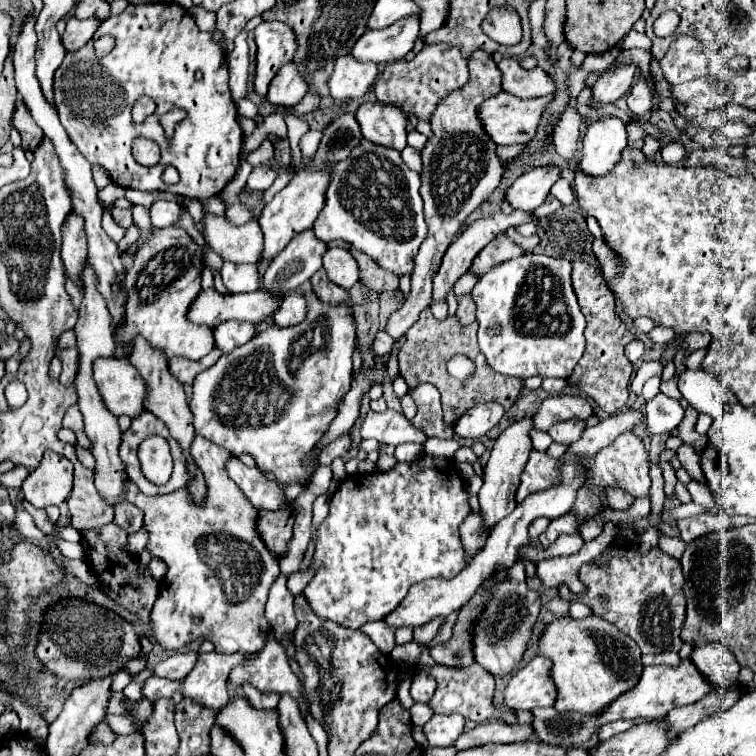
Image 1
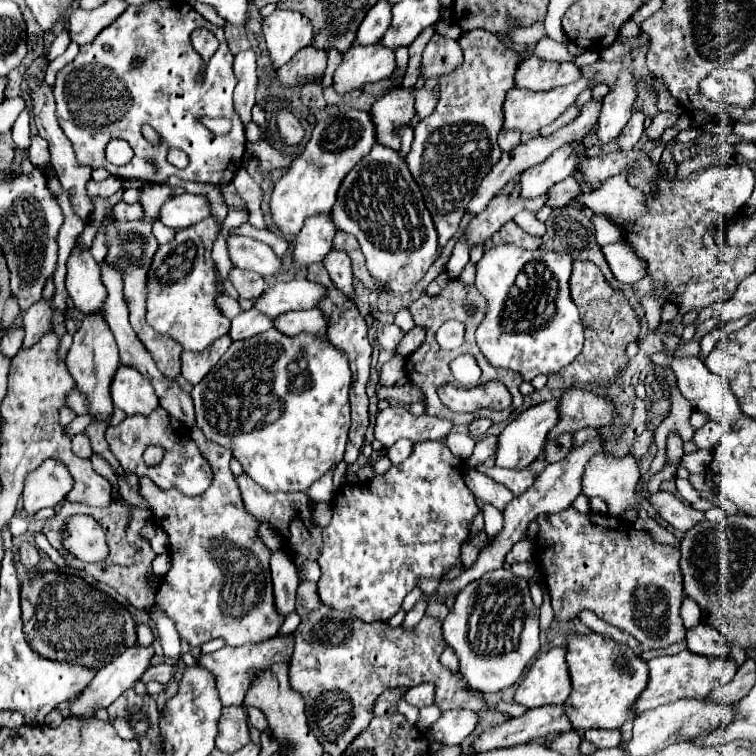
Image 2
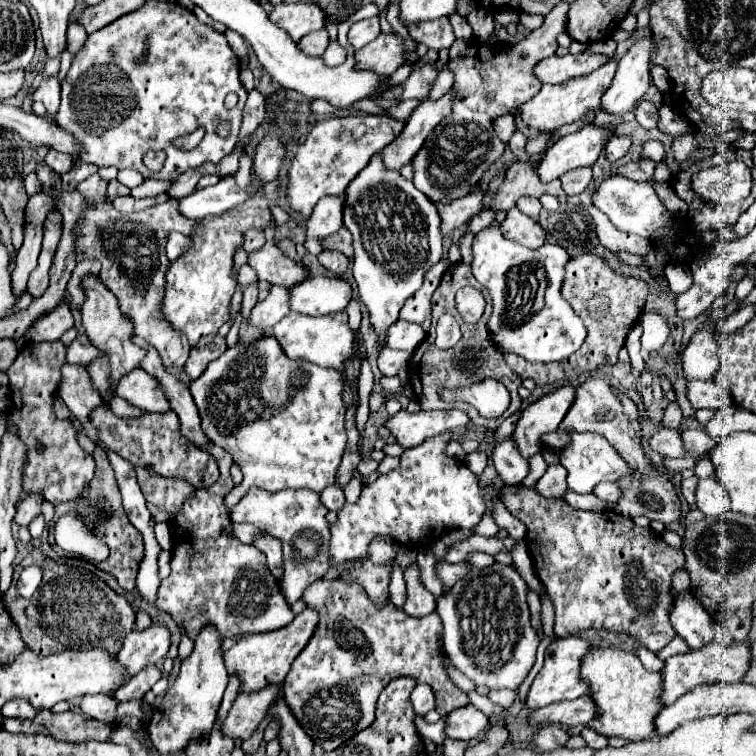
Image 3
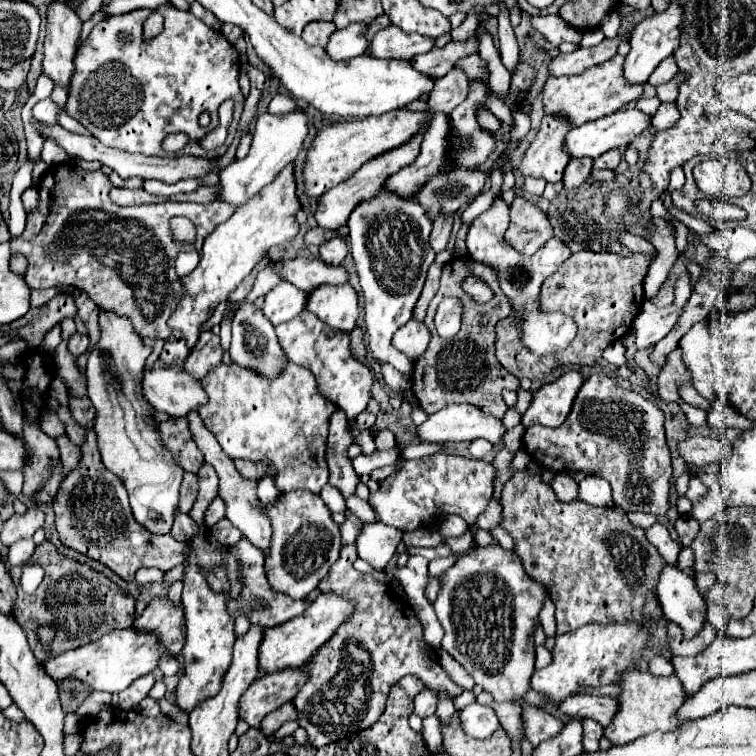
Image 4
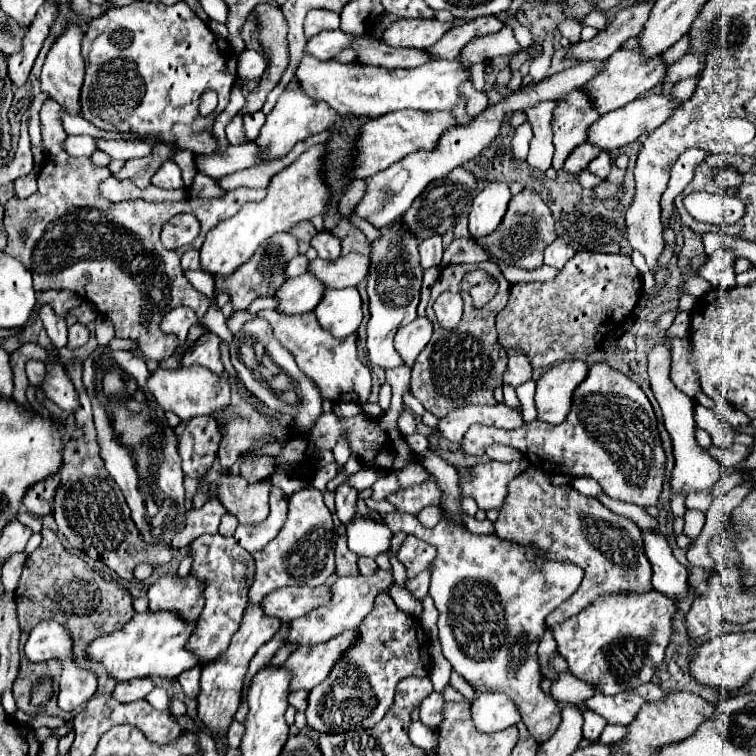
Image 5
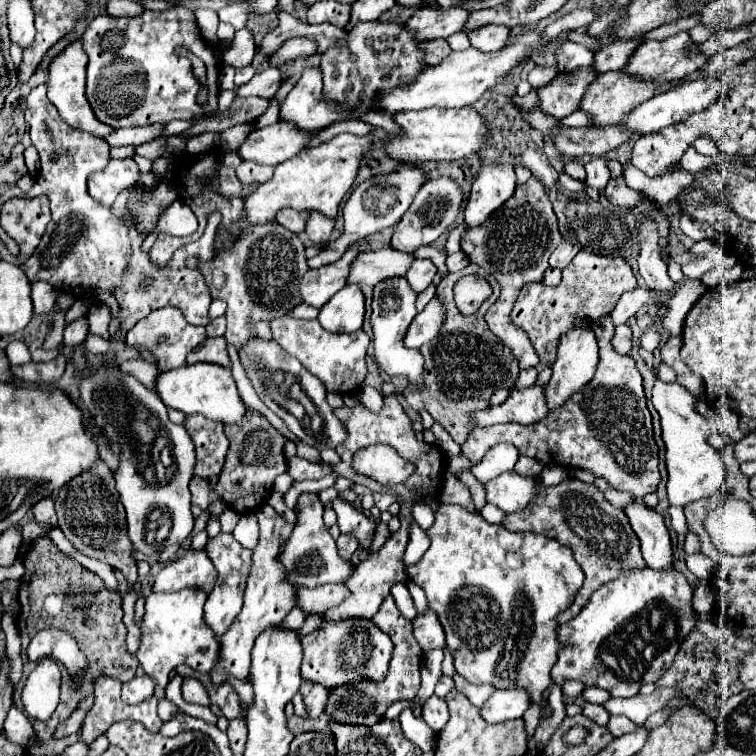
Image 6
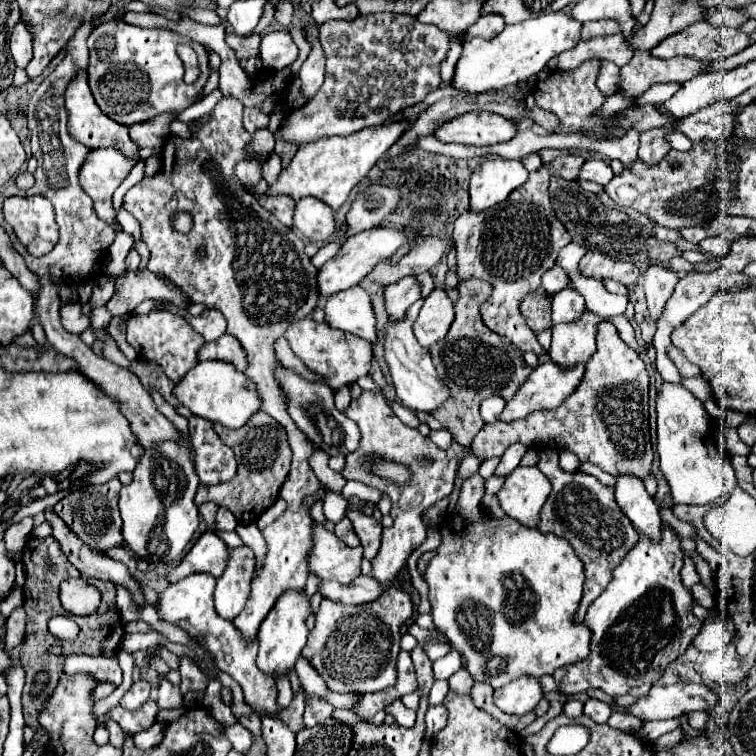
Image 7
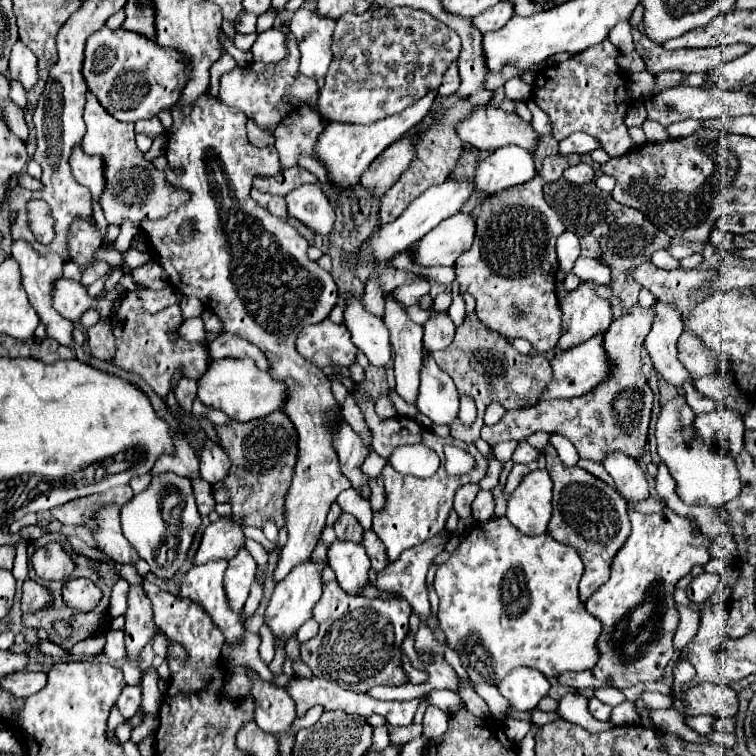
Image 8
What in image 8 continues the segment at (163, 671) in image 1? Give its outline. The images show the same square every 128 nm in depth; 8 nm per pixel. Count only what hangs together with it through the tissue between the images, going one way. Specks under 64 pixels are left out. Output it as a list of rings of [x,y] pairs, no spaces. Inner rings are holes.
[[[126,686],[124,692],[120,694],[120,698],[116,702],[116,708],[120,710],[120,714],[126,720],[136,712],[136,708],[140,704],[140,694],[142,694],[142,688],[140,686]]]

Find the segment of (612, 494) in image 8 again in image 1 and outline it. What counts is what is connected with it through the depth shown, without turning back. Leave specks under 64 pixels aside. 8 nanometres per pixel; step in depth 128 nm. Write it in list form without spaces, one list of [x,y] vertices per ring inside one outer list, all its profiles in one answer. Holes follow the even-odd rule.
[[[614,540],[610,552],[602,552],[600,560],[584,562],[578,570],[578,578],[588,586],[584,596],[576,596],[566,584],[560,584],[558,594],[566,602],[580,600],[592,608],[596,616],[614,624],[620,632],[628,634],[642,650],[642,654],[658,654],[682,648],[680,632],[684,626],[686,598],[682,594],[682,568],[676,558],[652,548],[648,552],[636,550],[636,546],[624,540]]]

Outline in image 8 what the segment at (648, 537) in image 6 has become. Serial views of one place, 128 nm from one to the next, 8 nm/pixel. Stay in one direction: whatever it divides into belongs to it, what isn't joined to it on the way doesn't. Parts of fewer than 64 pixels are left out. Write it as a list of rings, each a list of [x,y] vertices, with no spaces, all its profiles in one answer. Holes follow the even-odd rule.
[[[620,450],[608,452],[608,456],[602,460],[608,474],[614,478],[616,488],[628,502],[638,502],[648,498],[648,482],[642,472],[642,468],[636,464],[636,460]]]

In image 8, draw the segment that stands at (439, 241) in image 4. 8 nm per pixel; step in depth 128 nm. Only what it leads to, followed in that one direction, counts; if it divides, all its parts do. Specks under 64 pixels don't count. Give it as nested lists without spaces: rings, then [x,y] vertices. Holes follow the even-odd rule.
[[[390,298],[386,302],[384,324],[392,336],[394,348],[394,376],[396,392],[408,402],[416,404],[422,370],[422,328],[414,324],[402,310],[400,302]]]

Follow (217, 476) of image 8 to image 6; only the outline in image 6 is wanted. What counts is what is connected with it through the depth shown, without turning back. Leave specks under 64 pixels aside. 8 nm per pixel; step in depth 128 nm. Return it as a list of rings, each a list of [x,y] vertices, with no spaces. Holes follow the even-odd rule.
[[[192,414],[186,416],[184,428],[188,430],[196,446],[196,476],[200,478],[218,476],[224,468],[226,454],[230,448],[230,442],[224,434],[224,426],[200,414]]]

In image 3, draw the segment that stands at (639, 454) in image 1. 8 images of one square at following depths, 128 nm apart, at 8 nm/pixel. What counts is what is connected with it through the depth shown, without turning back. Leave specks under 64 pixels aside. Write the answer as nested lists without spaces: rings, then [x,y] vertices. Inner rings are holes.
[[[662,428],[658,430],[652,440],[650,440],[652,450],[660,452],[662,456],[670,456],[670,458],[684,458],[686,456],[686,448],[682,442],[682,436],[678,430],[670,430],[670,428]]]

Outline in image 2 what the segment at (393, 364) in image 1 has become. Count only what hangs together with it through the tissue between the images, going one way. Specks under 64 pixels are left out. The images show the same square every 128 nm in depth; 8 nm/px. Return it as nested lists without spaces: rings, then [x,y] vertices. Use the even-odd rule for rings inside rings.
[[[406,308],[401,309],[395,315],[394,323],[400,326],[400,328],[404,330],[404,333],[409,332],[415,326],[412,315],[410,314],[409,310]]]

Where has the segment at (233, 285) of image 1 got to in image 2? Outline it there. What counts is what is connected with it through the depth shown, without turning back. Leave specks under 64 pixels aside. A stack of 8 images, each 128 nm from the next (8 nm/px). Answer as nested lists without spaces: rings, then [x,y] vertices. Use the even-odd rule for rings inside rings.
[[[240,268],[230,270],[230,282],[242,298],[258,298],[264,292],[264,278],[256,272],[244,272]]]

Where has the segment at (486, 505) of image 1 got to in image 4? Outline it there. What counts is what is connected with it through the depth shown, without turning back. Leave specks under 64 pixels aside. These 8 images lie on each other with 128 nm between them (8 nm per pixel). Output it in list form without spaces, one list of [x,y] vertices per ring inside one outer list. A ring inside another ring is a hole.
[[[576,370],[564,372],[558,380],[542,386],[538,392],[534,392],[532,404],[522,416],[524,428],[532,424],[542,424],[542,426],[560,426],[566,416],[570,414],[572,402],[582,386],[582,376]]]

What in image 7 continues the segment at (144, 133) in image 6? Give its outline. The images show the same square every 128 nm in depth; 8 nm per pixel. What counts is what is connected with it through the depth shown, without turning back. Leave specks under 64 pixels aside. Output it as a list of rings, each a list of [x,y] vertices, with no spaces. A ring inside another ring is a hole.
[[[216,88],[216,90],[213,90],[208,96],[205,96],[202,100],[197,101],[182,113],[178,114],[175,119],[185,123],[198,119],[202,115],[209,113],[221,98],[222,93],[220,92],[219,88]]]

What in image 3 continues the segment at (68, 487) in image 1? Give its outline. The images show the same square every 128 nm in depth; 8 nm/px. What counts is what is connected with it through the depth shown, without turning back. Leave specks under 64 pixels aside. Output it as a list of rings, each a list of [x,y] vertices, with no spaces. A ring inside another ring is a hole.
[[[40,494],[24,496],[18,502],[18,508],[16,508],[16,516],[14,516],[16,526],[28,526],[40,514],[40,504],[42,504],[42,496]]]

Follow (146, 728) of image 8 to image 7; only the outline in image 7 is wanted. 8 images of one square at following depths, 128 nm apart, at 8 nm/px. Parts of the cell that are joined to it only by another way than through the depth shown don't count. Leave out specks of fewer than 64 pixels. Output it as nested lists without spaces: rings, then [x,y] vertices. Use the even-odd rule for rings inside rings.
[[[113,720],[106,721],[106,727],[109,732],[109,743],[114,747],[122,749],[125,733],[122,728]]]

